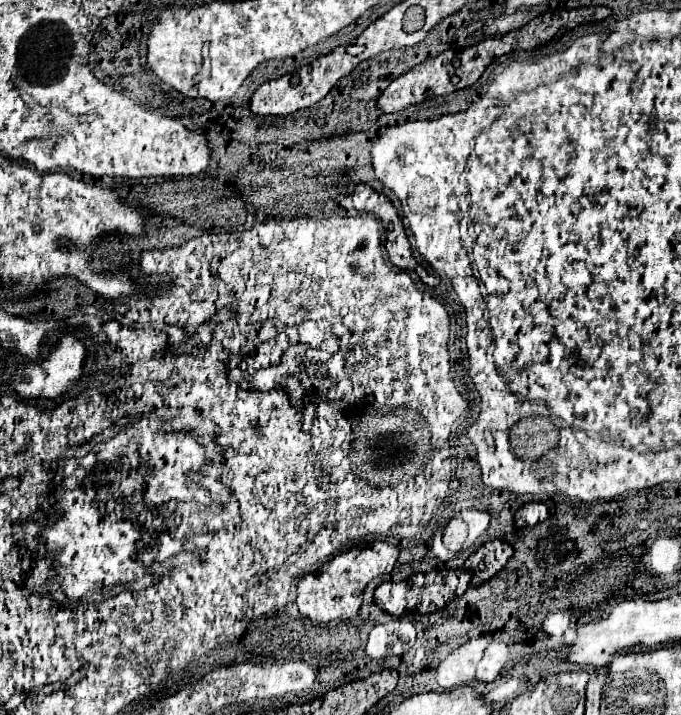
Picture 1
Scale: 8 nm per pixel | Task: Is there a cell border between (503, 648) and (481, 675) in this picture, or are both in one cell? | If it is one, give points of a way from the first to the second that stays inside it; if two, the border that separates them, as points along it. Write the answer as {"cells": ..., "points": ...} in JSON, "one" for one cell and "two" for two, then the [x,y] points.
{"cells":"one","points":[[485,675]]}

